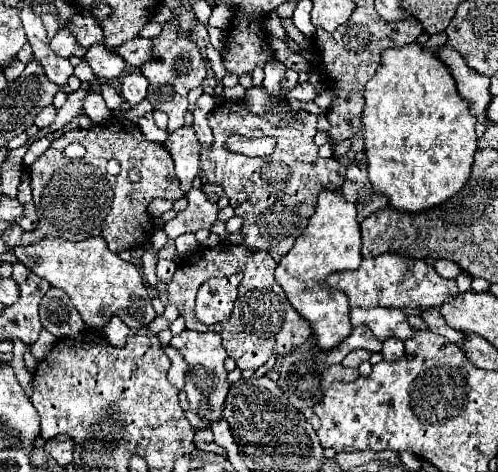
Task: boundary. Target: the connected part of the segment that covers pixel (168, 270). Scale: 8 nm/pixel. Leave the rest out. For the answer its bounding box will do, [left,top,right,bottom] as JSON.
[156,258,176,284]

